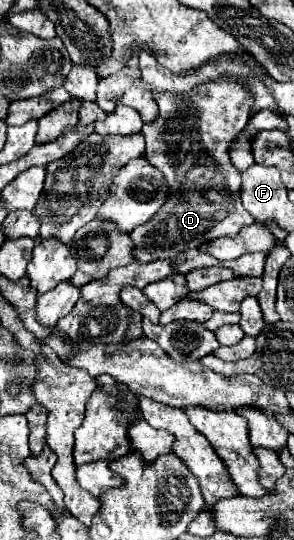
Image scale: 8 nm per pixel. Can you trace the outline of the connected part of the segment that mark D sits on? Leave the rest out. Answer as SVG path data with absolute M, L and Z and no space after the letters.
M220 76L218 80L188 90L188 94L156 94L156 90L152 88L150 92L154 102L158 104L158 116L152 122L146 122L142 128L142 134L146 138L144 156L166 176L170 196L152 220L130 232L132 240L136 242L134 258L138 262L172 258L178 252L198 248L214 238L236 238L242 228L254 224L254 218L248 214L248 210L244 210L240 200L240 172L232 166L228 156L232 140L240 134L240 130L250 118L250 110L254 106L254 92L248 86L240 84L236 76Z

